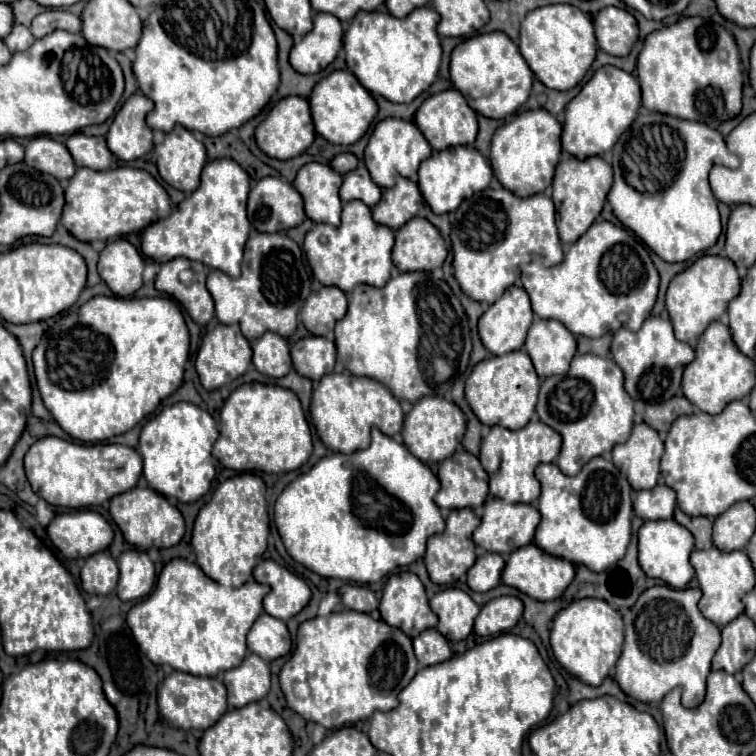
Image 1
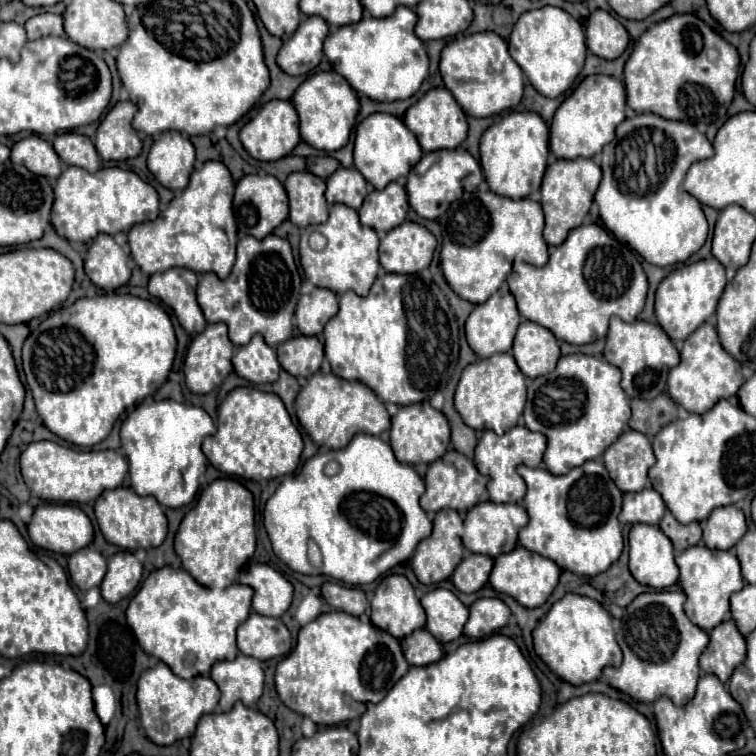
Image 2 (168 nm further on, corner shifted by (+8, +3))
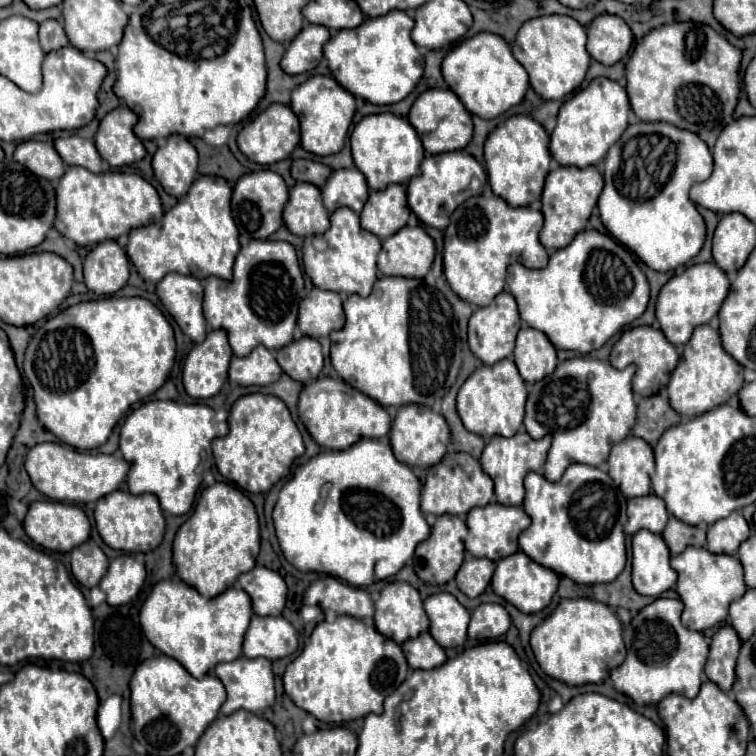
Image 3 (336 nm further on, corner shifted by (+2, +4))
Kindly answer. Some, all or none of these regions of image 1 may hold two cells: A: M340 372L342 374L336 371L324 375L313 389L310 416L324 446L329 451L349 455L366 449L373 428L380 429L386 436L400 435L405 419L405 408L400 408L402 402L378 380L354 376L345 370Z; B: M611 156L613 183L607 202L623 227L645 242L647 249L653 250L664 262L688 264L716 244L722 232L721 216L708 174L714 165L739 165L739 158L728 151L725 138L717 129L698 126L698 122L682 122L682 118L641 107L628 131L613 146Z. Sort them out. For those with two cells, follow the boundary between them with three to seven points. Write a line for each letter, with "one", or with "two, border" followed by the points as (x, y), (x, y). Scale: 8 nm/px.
A: one
B: one

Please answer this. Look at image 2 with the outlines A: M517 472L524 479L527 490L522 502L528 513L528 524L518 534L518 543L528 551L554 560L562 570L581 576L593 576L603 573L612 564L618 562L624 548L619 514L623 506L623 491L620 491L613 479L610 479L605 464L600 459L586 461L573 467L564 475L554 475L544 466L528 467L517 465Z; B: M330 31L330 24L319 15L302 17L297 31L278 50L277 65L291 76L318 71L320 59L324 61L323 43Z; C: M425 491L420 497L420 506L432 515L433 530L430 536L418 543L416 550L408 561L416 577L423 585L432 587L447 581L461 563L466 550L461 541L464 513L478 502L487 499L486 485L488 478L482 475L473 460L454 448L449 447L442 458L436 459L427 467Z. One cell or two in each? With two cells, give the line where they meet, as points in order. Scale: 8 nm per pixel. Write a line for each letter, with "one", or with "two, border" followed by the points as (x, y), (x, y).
A: one
B: one
C: two, border (462, 513), (454, 508), (446, 507), (433, 514)

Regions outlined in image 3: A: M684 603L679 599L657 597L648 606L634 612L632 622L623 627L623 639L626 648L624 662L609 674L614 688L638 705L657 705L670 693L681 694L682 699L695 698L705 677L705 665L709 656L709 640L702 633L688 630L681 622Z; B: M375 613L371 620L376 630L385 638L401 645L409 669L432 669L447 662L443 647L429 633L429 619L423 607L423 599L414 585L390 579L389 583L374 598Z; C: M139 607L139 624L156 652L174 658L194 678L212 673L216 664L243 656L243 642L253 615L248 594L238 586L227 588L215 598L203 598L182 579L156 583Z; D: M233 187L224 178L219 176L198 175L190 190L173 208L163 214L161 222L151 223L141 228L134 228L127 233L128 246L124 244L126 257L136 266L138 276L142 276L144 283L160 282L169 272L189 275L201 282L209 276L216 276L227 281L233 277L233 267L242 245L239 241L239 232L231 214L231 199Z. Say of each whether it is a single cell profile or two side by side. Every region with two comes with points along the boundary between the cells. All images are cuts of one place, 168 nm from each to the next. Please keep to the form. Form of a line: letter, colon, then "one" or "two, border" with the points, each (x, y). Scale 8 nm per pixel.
A: one
B: two, border (428, 631), (423, 631), (415, 637), (404, 640), (400, 644)
C: one
D: one

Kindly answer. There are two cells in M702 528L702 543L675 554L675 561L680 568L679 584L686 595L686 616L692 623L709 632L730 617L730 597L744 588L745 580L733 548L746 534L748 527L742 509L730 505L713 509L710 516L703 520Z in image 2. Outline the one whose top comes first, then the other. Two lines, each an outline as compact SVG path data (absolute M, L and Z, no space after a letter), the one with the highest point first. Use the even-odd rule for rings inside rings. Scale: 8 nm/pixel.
M736 505L717 507L703 520L702 543L711 550L733 550L738 540L746 534L747 521L742 509Z
M701 543L675 554L675 561L680 568L679 584L686 595L686 616L692 623L709 632L730 617L730 597L744 588L745 580L738 557L733 550L711 550Z

